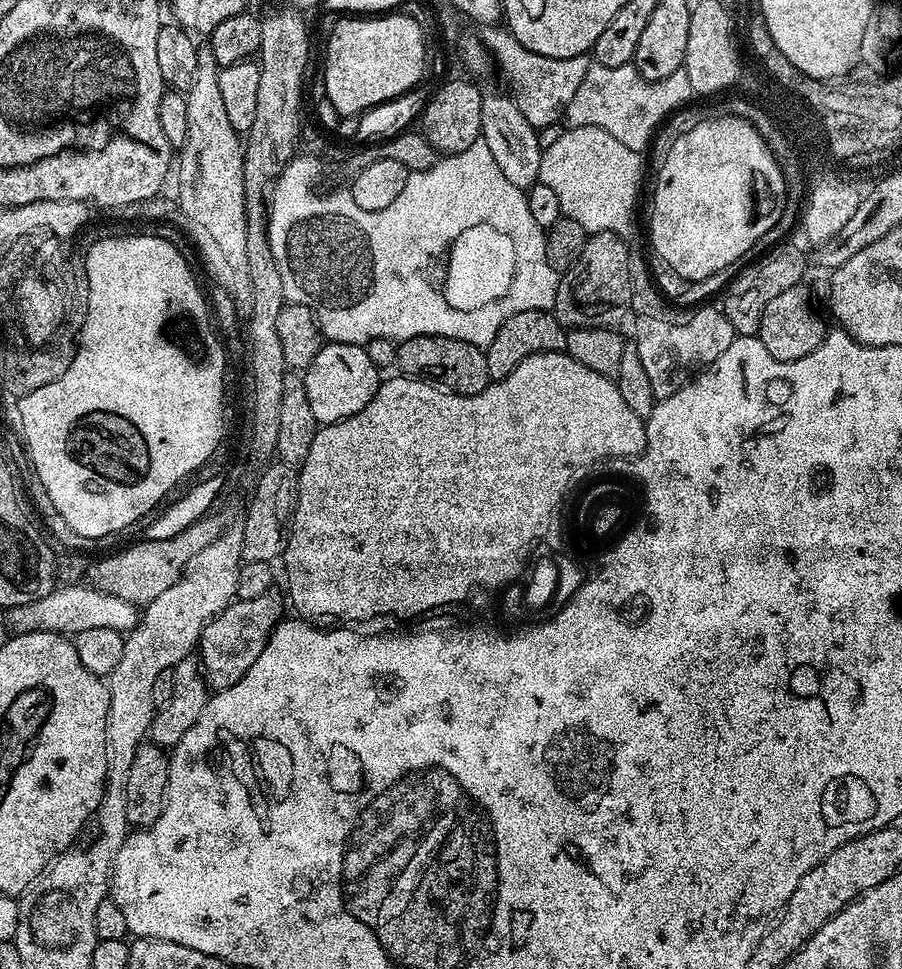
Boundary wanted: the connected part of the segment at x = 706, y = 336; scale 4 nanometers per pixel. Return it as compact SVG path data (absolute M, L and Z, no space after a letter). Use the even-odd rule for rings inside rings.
M700 306L692 312L690 322L661 322L655 318L641 316L635 322L634 339L638 346L638 355L642 358L643 369L650 378L651 390L657 401L670 398L688 383L697 372L703 372L709 364L725 352L737 338L730 318L719 308Z

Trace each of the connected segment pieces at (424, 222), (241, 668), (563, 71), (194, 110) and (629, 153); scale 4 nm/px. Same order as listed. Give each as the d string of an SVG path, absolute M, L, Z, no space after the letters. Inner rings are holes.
M482 139L476 140L474 146L466 146L464 152L453 152L437 159L434 166L430 166L421 172L409 172L406 178L406 186L402 186L402 194L386 206L386 210L381 212L371 212L362 210L358 202L354 202L351 191L328 192L323 196L320 192L312 192L312 187L316 184L316 179L320 176L319 159L308 154L297 155L291 162L282 169L280 177L272 185L270 199L268 202L268 237L270 238L270 250L274 250L274 262L278 262L278 270L282 273L282 290L284 299L289 304L301 304L312 311L316 321L320 323L320 331L324 333L329 341L337 344L359 344L361 346L370 343L374 338L386 338L387 340L409 340L415 336L445 336L446 338L458 338L462 342L470 342L474 346L487 349L490 342L494 342L494 334L502 326L503 318L500 316L440 316L440 304L438 304L438 292L428 288L428 284L422 280L422 274L418 274L416 264L436 264L442 250L448 250L448 244L462 234L460 238L474 238L474 248L476 248L476 238L496 238L482 230L480 218L526 218L526 210L530 210L526 192L512 186L509 179L502 174L501 168L494 162L494 157L490 154L490 149Z
M276 594L249 600L235 599L226 610L212 617L212 621L202 630L198 645L200 671L203 672L209 689L219 690L234 686L240 681L242 674L246 674L246 670L254 666L270 634L285 615L285 601L281 600L276 597Z
M500 24L481 25L478 35L497 67L501 68L510 84L509 91L528 122L537 130L544 130L556 120L558 122L582 84L591 59L587 55L562 59L534 54L532 50L526 50L526 46L522 46L507 27Z
M211 50L199 53L198 66L194 70L194 82L186 93L187 128L186 142L178 152L178 172L180 185L176 192L180 195L180 212L184 215L187 231L192 244L199 253L199 263L222 287L236 304L247 306L252 302L250 286L250 265L246 259L246 198L244 197L244 144L241 133L230 126L230 117L226 114L226 105L218 87L218 65Z
M594 126L574 127L564 130L550 146L543 149L539 183L550 187L557 195L561 215L578 222L585 232L610 232L623 240L633 241L636 232L636 204L642 180L643 155L611 137L606 130Z

